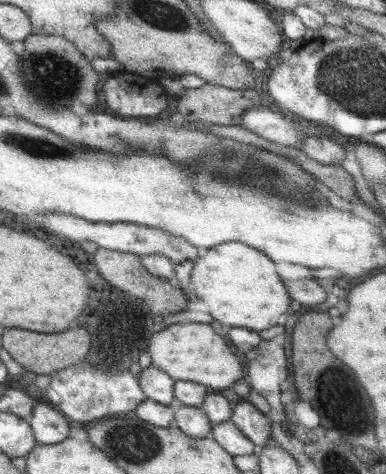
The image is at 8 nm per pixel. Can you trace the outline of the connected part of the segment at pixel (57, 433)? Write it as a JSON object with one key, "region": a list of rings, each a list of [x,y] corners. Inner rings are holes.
{"region":[[[45,399],[37,404],[32,424],[40,445],[58,445],[74,436],[74,430],[80,432],[64,412]]]}

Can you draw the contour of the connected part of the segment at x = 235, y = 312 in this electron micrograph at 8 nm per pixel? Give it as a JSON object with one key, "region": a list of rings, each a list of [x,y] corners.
{"region":[[[226,242],[214,246],[206,256],[198,258],[190,280],[196,296],[210,308],[214,320],[230,327],[260,332],[278,324],[278,318],[290,311],[291,296],[276,273],[275,262],[266,254],[241,242]]]}

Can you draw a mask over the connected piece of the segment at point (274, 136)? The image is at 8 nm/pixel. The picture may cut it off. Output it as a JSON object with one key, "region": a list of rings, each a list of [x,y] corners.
{"region":[[[256,106],[242,114],[242,126],[246,130],[250,130],[270,142],[297,148],[301,140],[306,138],[310,132],[306,134],[302,130],[296,129],[296,124],[292,123],[296,121],[297,117],[276,114],[276,112],[268,110],[266,106]]]}

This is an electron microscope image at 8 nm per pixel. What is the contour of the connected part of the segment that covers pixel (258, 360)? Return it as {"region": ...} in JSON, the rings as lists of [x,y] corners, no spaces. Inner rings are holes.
{"region":[[[262,340],[256,347],[246,352],[249,385],[262,395],[271,408],[284,412],[285,406],[280,401],[282,390],[280,382],[288,376],[286,350],[277,342]]]}

